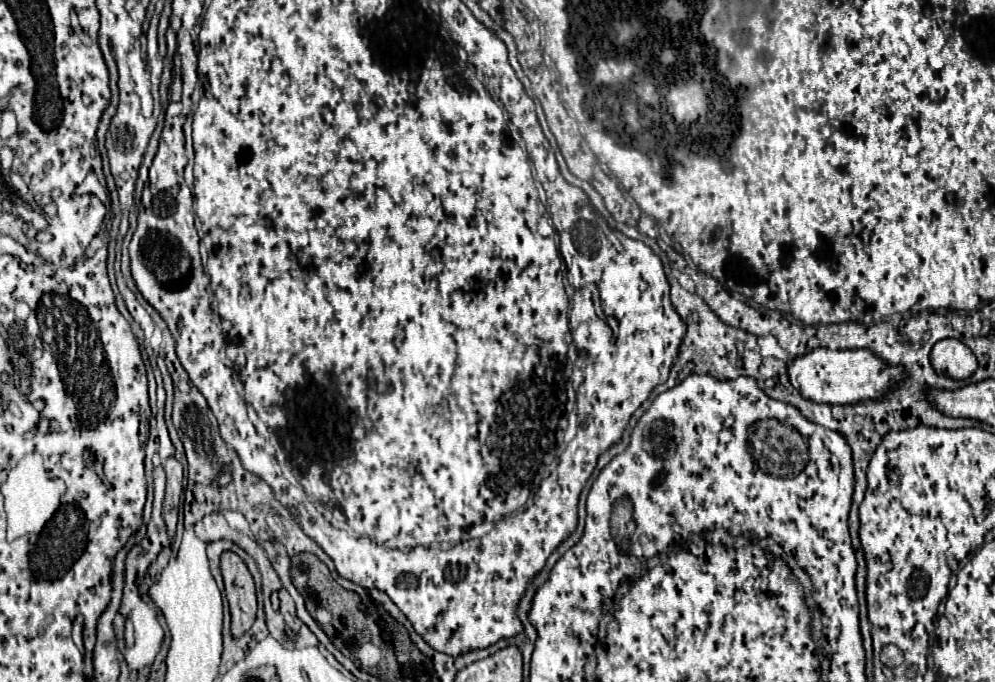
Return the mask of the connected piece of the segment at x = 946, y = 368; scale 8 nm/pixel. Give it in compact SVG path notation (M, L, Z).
M939 340L931 350L931 364L937 374L967 380L977 370L975 354L959 340Z

